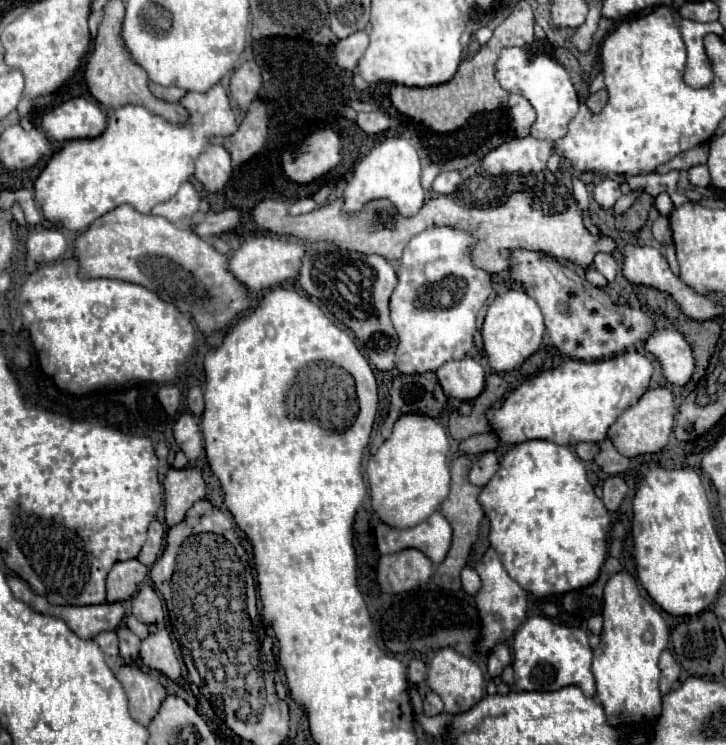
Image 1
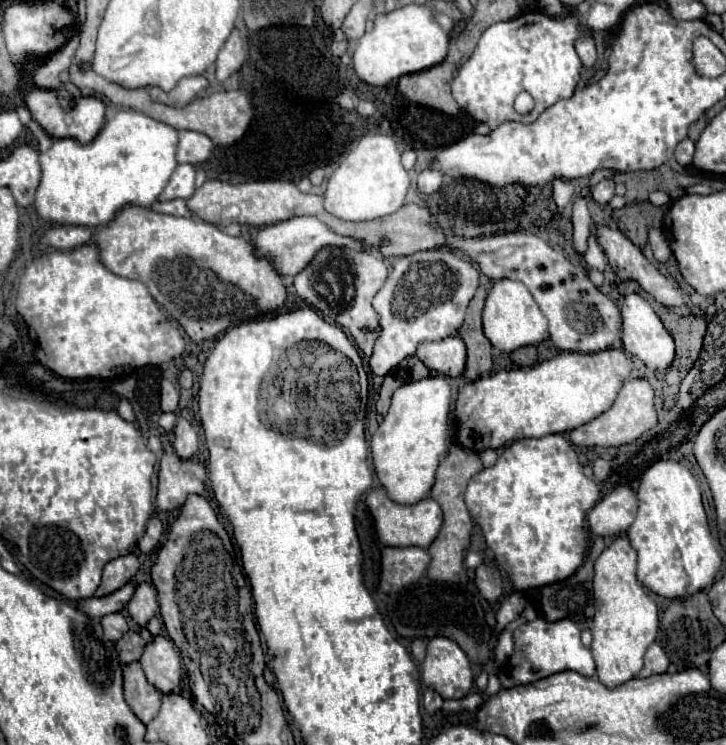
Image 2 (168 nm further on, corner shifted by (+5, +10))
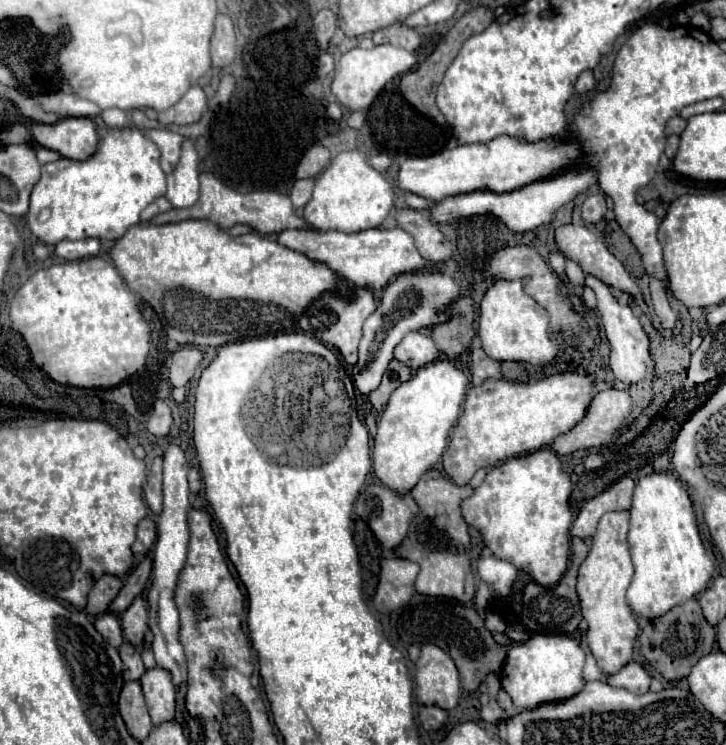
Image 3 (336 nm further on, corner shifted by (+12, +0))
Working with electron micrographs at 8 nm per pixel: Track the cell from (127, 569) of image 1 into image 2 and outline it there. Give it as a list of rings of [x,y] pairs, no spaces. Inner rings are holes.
[[[133,553],[127,557],[117,557],[117,559],[109,561],[103,567],[103,581],[101,581],[99,589],[95,591],[95,595],[103,597],[103,595],[109,595],[109,593],[121,589],[129,579],[133,579],[137,569],[139,569],[139,561]]]

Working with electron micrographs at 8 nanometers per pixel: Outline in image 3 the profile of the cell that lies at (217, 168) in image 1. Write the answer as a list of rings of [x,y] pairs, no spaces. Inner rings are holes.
[[[148,129],[144,131],[160,149],[160,165],[166,173],[176,165],[176,159],[180,159],[180,143],[184,143],[184,137],[166,129]]]

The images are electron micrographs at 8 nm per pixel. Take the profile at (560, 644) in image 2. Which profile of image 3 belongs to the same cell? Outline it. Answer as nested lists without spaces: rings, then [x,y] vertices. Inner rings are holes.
[[[492,633],[494,641],[508,645],[508,659],[502,667],[500,681],[502,687],[510,693],[518,711],[534,709],[542,701],[558,701],[576,695],[584,687],[582,667],[584,651],[568,635],[530,635],[526,643],[512,641],[504,633]]]

